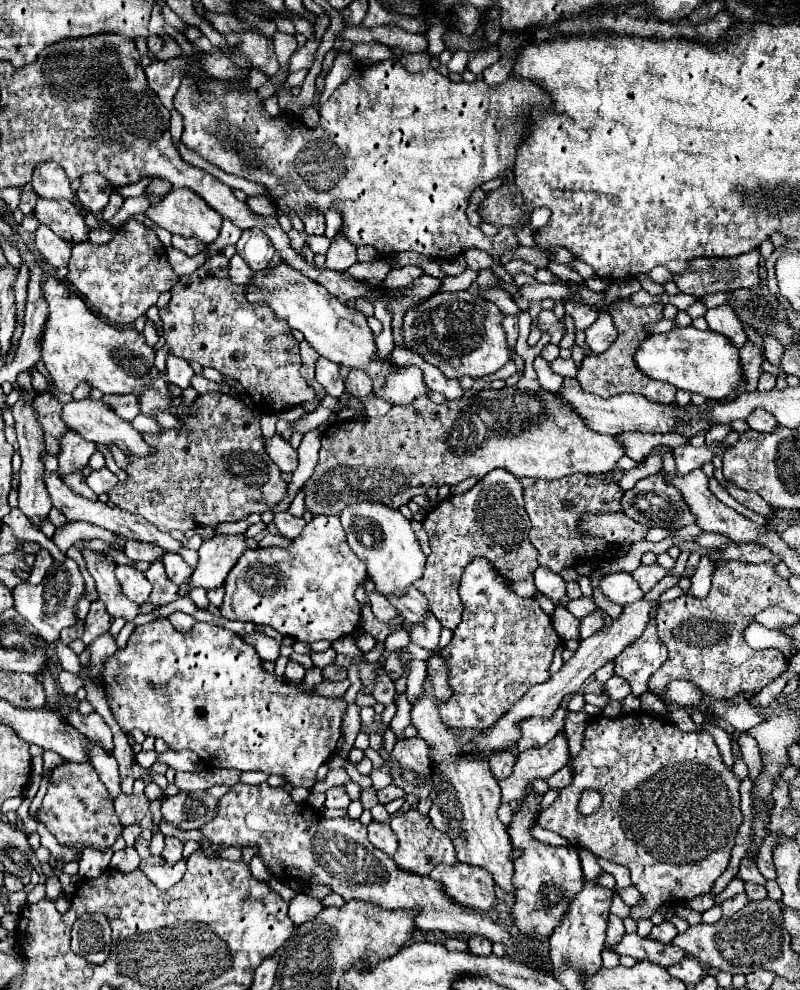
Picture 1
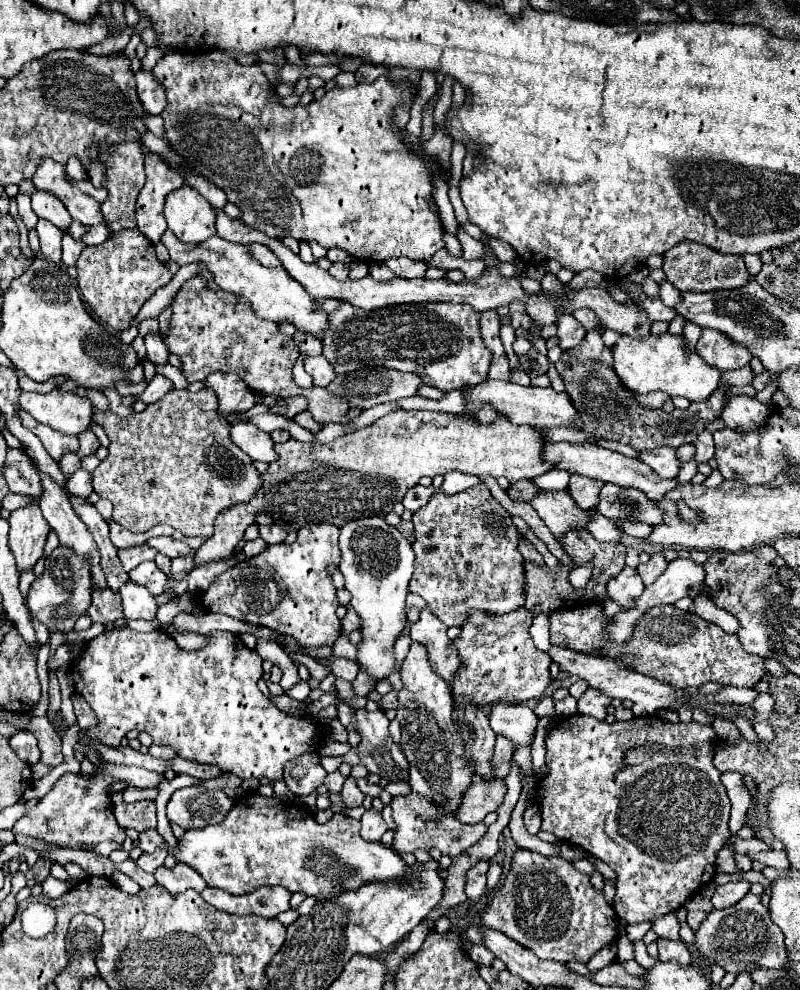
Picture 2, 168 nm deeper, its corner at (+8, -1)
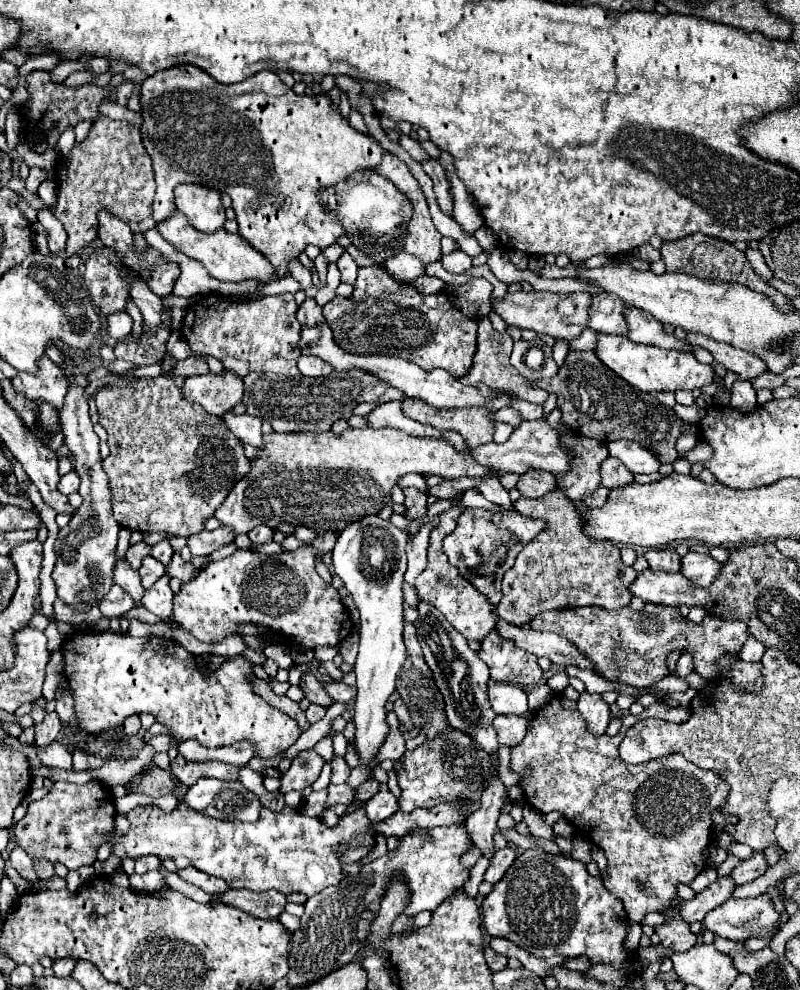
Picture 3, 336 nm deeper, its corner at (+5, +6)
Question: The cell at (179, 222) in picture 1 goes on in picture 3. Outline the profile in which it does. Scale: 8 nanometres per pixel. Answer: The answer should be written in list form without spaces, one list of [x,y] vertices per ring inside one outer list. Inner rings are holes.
[[[179,184],[175,188],[177,208],[201,232],[215,232],[225,224],[225,206],[217,190],[199,184]]]

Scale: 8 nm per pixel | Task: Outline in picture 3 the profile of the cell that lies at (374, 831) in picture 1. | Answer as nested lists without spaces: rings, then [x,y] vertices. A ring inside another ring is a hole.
[[[379,784],[379,792],[365,804],[365,810],[367,810],[369,820],[381,822],[381,820],[387,820],[389,816],[393,816],[399,810],[399,802],[391,794],[387,784]]]

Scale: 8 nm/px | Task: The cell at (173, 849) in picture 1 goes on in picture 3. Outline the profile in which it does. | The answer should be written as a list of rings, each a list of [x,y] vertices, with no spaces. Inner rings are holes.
[[[139,856],[135,858],[135,872],[137,874],[145,874],[151,870],[157,870],[161,866],[161,860],[155,856]]]

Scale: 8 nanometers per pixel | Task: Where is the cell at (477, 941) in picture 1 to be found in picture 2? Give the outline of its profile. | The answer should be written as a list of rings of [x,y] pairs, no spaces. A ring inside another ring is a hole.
[[[472,945],[472,947],[470,947],[470,951],[468,951],[468,957],[470,957],[472,961],[480,963],[480,965],[490,965],[490,963],[492,963],[492,959],[494,959],[492,951],[490,951],[490,949],[486,949],[484,945]]]

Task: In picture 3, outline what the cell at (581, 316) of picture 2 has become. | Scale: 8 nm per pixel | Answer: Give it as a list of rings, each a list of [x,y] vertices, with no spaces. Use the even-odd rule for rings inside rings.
[[[615,294],[593,296],[589,328],[595,330],[595,332],[627,336],[625,304],[619,302],[619,298],[615,298]]]

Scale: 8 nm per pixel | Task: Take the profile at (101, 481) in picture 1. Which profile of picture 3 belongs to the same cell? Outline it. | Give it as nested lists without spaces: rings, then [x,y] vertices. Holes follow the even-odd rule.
[[[71,470],[69,474],[65,474],[63,478],[61,478],[61,482],[59,482],[59,492],[61,494],[65,494],[65,496],[69,496],[69,494],[73,494],[73,492],[77,492],[79,490],[79,476]]]

